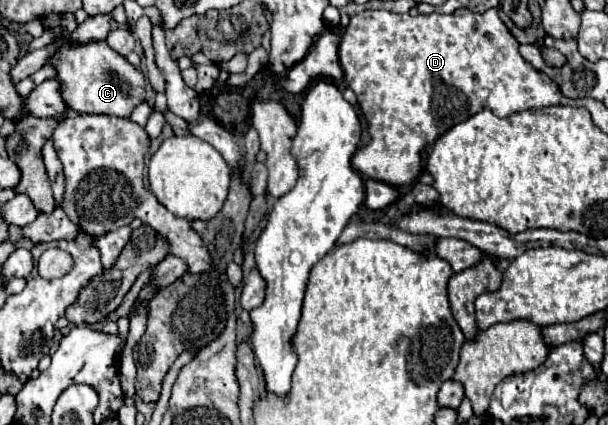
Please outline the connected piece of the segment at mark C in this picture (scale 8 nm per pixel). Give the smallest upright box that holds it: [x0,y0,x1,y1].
[50,36,144,118]

